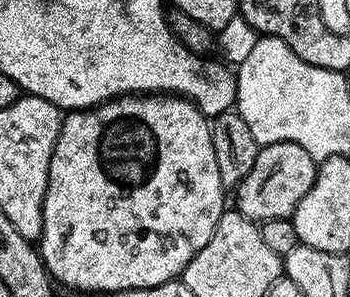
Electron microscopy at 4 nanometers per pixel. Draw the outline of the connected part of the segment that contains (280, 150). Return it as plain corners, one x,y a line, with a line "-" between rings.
271,143
258,148
255,164
243,183
235,190
237,197
236,212
242,213
249,221
270,221
271,219
292,218
295,207
311,191
315,183
318,162
313,160
299,143

